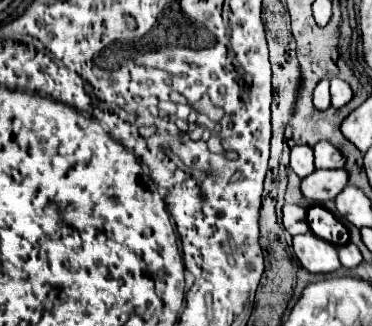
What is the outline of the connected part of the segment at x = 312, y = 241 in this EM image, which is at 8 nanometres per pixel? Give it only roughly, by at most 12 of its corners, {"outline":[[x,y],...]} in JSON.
{"outline":[[314,233],[294,237],[294,253],[310,273],[340,269],[336,247]]}

